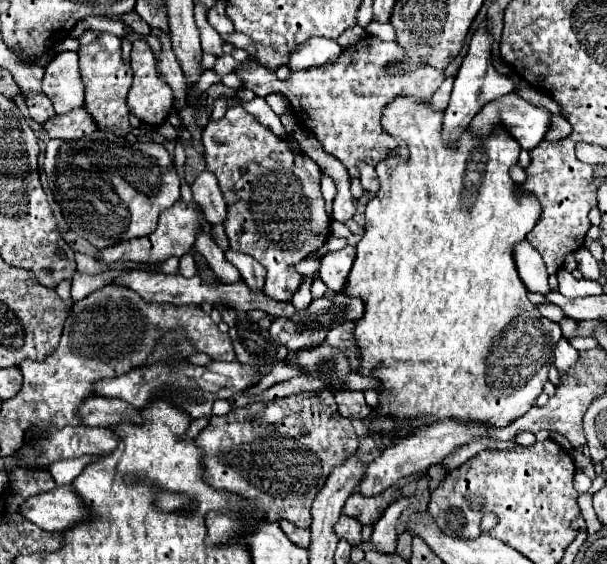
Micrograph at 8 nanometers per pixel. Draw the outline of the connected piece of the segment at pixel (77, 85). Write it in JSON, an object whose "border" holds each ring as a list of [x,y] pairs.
{"border":[[[62,51],[48,63],[42,89],[58,115],[84,105],[84,83],[76,51]]]}

